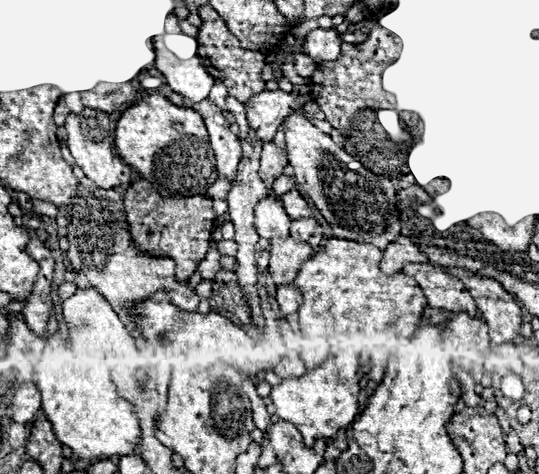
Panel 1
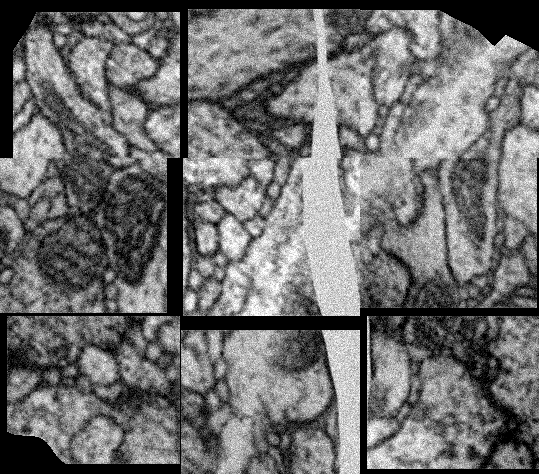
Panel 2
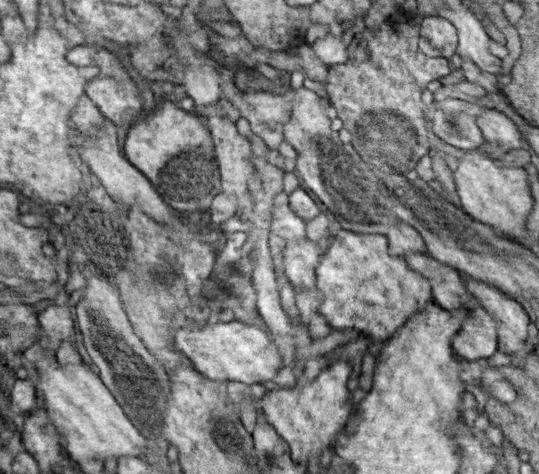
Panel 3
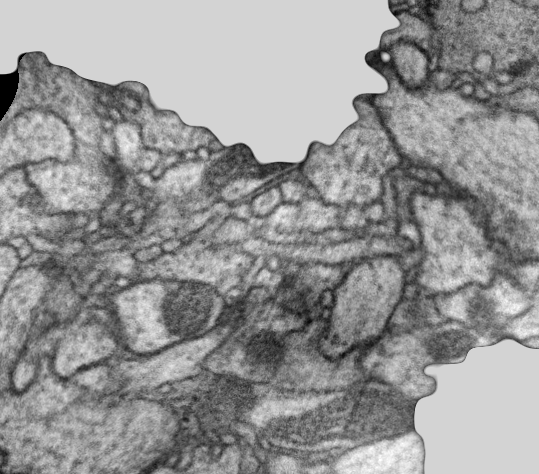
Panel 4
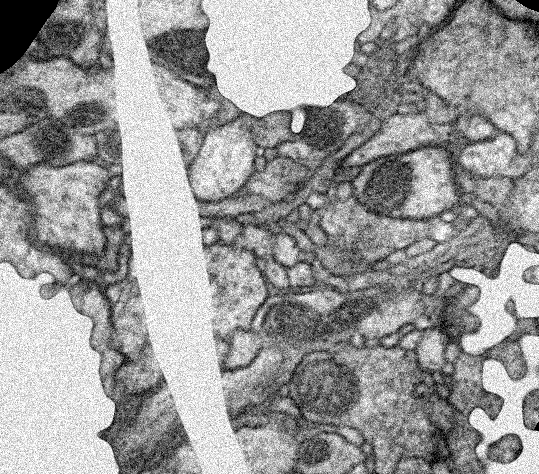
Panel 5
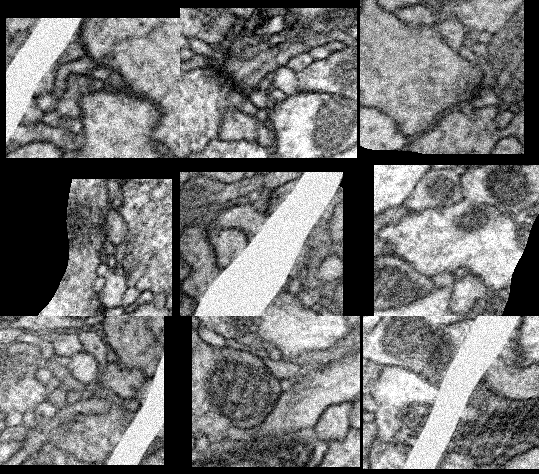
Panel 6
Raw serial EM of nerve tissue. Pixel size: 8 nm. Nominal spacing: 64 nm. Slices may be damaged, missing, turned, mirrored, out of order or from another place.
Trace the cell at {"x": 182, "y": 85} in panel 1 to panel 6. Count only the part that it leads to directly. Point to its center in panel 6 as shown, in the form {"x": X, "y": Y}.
{"x": 286, "y": 78}

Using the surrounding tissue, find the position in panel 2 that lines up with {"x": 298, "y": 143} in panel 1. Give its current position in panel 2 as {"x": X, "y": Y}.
{"x": 149, "y": 293}

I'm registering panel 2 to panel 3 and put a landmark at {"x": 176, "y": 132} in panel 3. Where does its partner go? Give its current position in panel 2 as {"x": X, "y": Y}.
{"x": 279, "y": 388}

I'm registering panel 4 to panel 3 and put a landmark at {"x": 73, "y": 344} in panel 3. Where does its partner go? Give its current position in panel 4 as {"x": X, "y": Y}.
{"x": 304, "y": 462}

